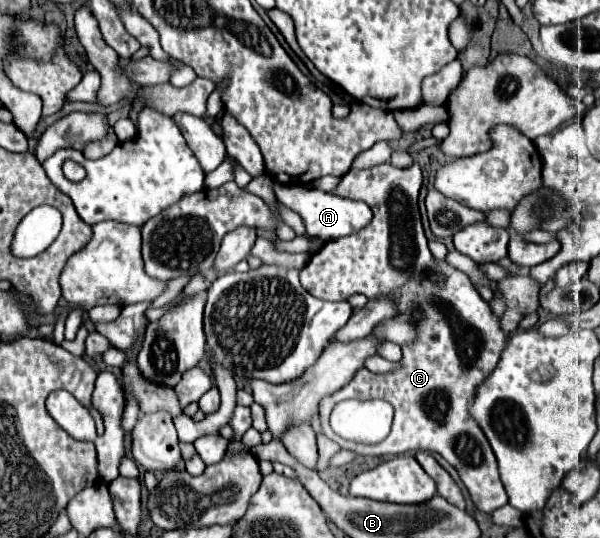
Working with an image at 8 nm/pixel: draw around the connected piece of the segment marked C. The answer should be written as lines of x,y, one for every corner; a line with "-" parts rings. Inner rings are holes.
381,163
381,165
375,165
371,169
361,169
361,171
351,169
341,179
335,193
337,195
355,195
355,199
371,205
375,217
359,233
353,233
349,237
341,237
337,241
327,241
309,259
309,263
301,269
301,285
313,297
325,301
343,301
354,293
363,293
369,299
393,299
399,307
397,315
405,315
405,313
413,311
411,325
417,331
415,341
401,347
403,357
401,357
399,369
393,369
389,373
371,373
369,369
361,367
345,387
341,387
339,391
335,391
329,397
325,397
321,401
321,407
319,407
321,423
323,423
325,435
331,441
335,441
341,449
349,449
357,455
381,457
381,455
399,455
399,453
413,451
413,449
415,451
423,449
423,451
439,453
447,463
451,463
457,469
457,473
459,473
463,485
467,487
475,507
483,513
493,513
507,503
507,493
501,485
499,471
497,471
497,459
495,459
495,455
489,447
489,441
481,433
481,427
477,427
477,423
469,417
469,401
471,401
477,385
481,383
481,379
485,379
493,371
493,367
497,365
507,337
499,327
499,319
493,315
487,301
483,301
479,297
479,291
469,281
469,277
465,273
457,271
455,267
447,265
445,261
437,261
431,255
431,251
427,247
425,233
423,233
423,225
421,225
419,207
417,207
419,189
421,189
421,167
419,167
419,163
413,163
409,169
397,169
391,163
-
431,273
441,275
443,281
439,281
439,283
433,281
-
379,397
385,399
387,403
391,403
393,409
395,409
393,427
391,427
391,433
387,435
385,441
381,441
377,445
361,445
361,443
341,439
339,435
333,433
333,429
329,427
329,415
339,401
343,401
343,399
365,401
365,399
379,399

